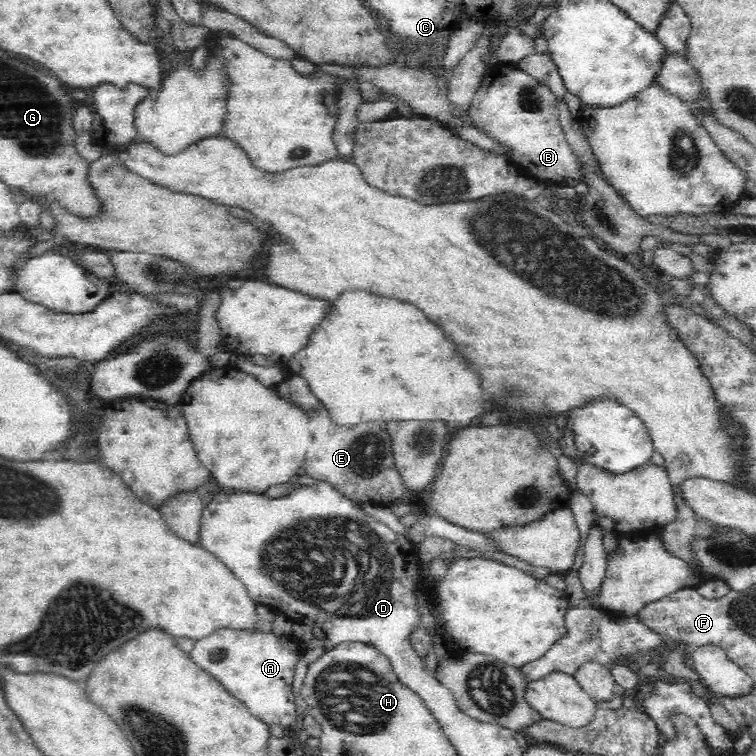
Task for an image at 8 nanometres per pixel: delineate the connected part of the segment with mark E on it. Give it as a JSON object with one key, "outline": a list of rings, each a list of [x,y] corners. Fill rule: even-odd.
{"outline":[[[290,374],[276,385],[284,400],[288,400],[311,410],[309,427],[313,433],[313,442],[306,453],[306,474],[317,481],[328,481],[338,491],[354,502],[389,502],[393,504],[404,493],[401,479],[394,462],[392,439],[386,432],[386,422],[360,422],[354,426],[334,424],[330,414],[324,410],[322,402],[312,394],[308,381],[299,374]]]}

